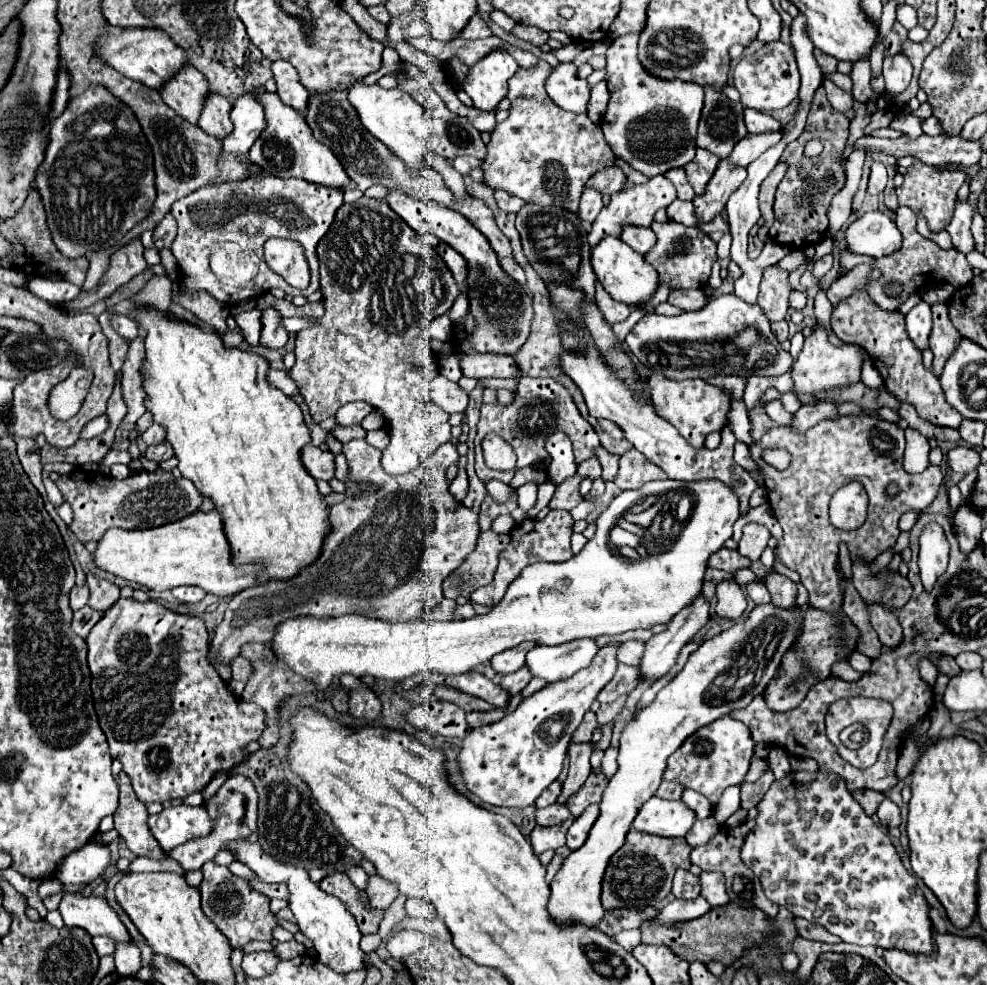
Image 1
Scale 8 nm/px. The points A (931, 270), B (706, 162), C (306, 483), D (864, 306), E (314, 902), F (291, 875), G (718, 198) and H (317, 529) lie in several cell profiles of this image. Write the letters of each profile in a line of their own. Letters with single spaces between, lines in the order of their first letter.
A
B
C H
D
E F
G

